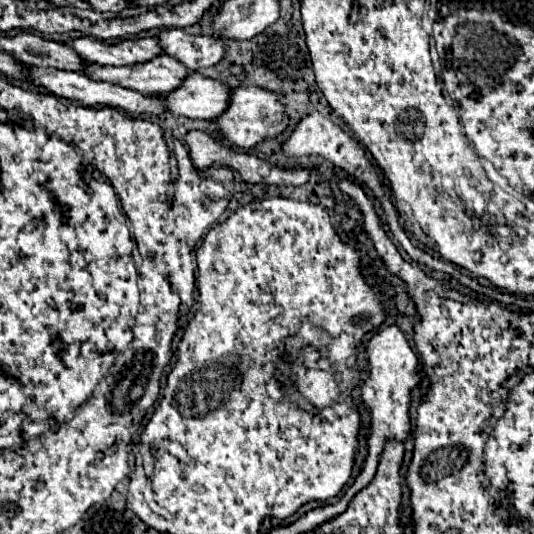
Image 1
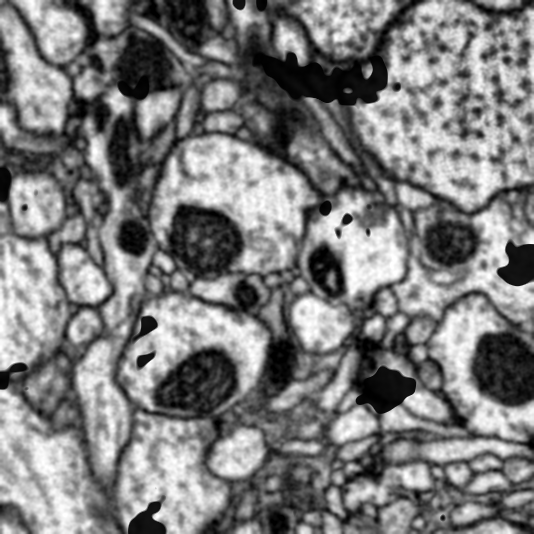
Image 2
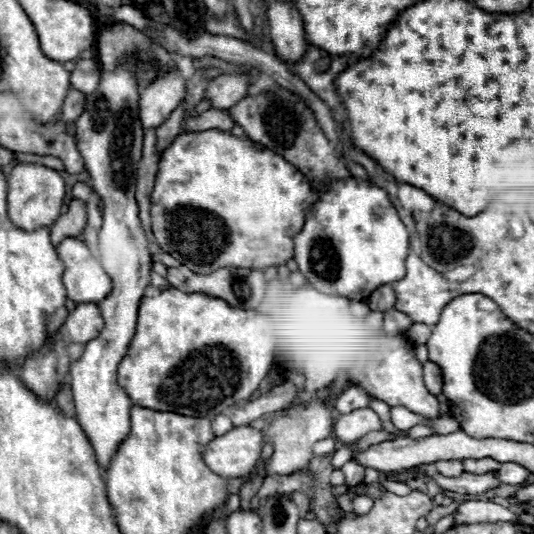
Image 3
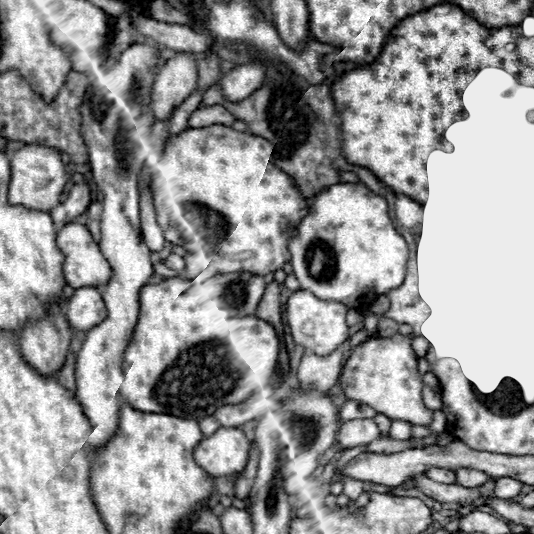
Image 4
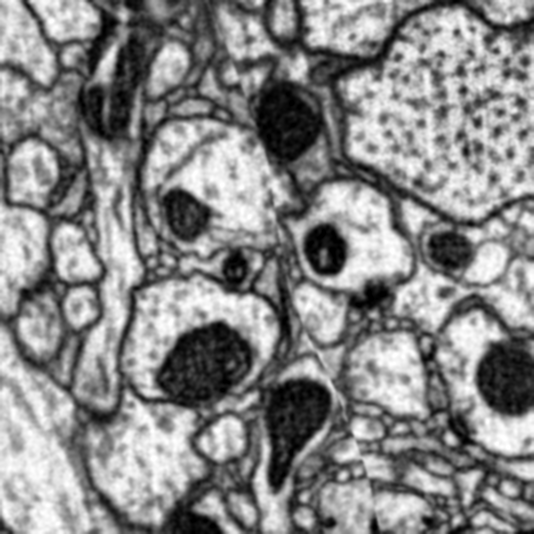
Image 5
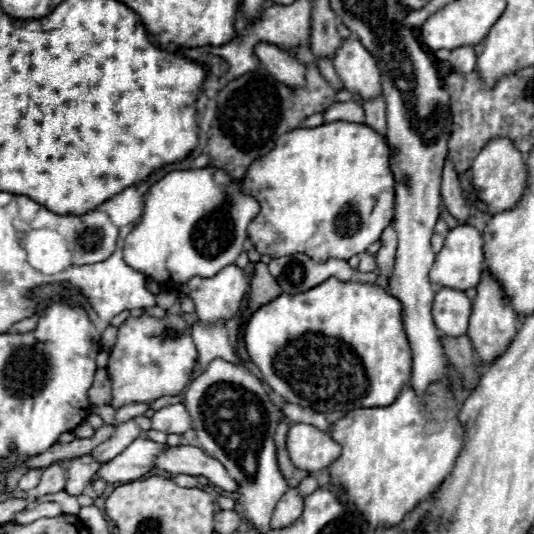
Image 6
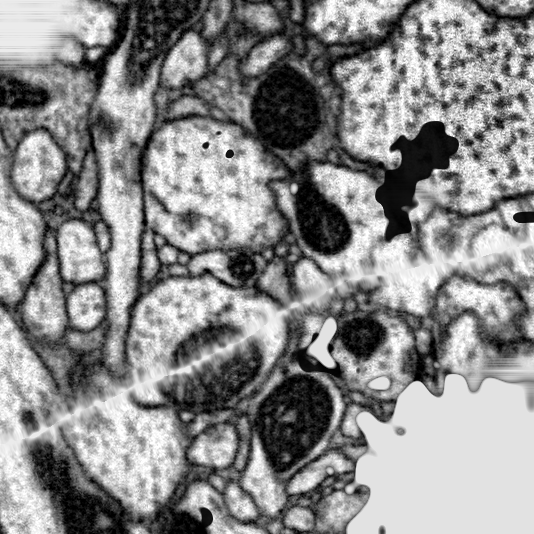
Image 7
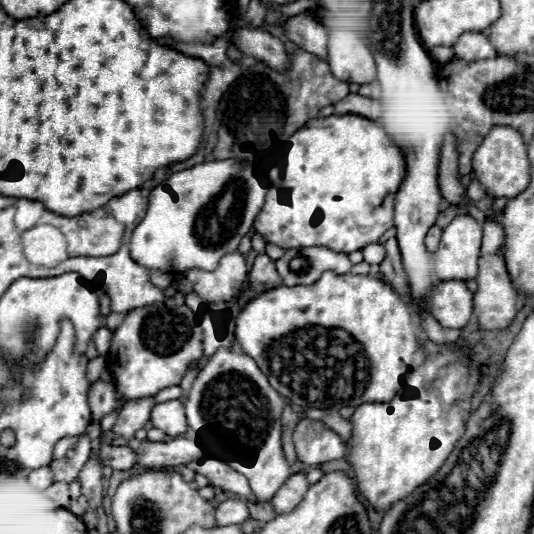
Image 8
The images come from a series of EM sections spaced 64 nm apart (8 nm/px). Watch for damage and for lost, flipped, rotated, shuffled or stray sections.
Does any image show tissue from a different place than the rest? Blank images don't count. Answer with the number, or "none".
1

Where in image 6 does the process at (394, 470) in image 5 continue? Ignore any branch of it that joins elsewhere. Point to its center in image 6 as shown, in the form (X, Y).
(188, 460)

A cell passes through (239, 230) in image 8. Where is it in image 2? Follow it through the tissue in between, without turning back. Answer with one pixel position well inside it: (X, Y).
(353, 244)

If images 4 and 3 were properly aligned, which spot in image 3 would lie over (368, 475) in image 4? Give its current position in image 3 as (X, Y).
(370, 464)

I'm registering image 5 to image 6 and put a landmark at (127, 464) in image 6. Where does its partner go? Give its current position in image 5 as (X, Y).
(409, 473)

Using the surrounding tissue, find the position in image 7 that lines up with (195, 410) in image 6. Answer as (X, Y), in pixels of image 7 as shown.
(333, 412)

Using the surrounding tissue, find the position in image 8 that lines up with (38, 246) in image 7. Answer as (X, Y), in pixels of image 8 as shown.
(500, 248)

